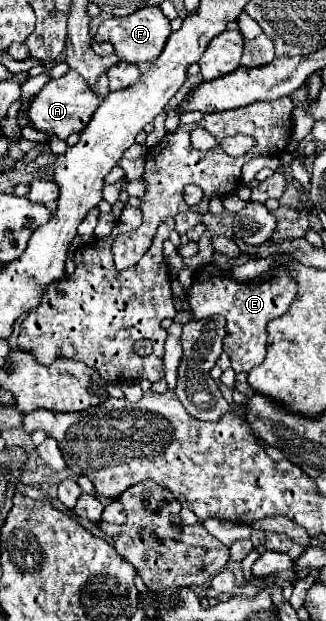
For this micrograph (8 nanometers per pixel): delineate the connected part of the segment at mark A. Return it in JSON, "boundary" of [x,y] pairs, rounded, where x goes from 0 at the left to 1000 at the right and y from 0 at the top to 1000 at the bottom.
{"boundary":[[[212,113],[181,129],[156,129],[144,138],[132,138],[113,158],[89,167],[89,200],[138,216],[163,213],[181,222],[206,225],[212,216],[248,213],[273,200],[291,174],[304,174],[310,164],[316,161],[267,138],[267,132],[230,113]]]}

